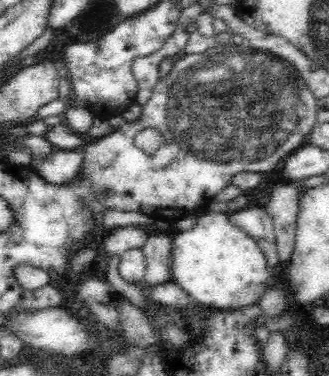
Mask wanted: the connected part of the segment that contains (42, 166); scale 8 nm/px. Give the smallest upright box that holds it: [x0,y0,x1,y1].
[30,149,84,185]

